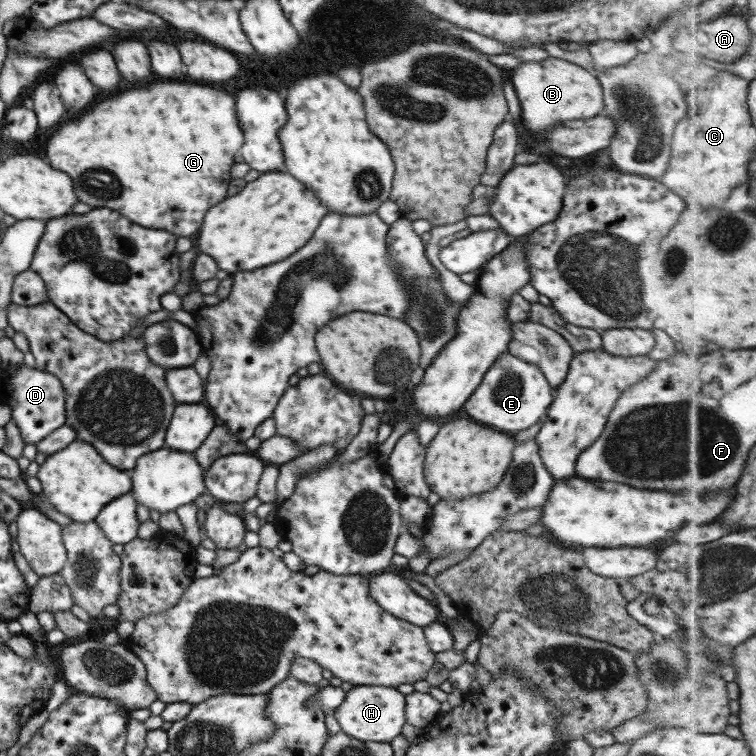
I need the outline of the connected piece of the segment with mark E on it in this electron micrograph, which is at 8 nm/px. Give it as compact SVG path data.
M507 351L501 353L485 372L478 387L462 404L467 416L473 420L509 432L519 432L537 423L545 416L553 393L542 372L534 365L523 362Z

